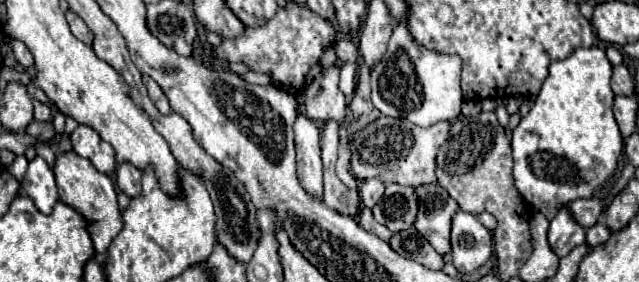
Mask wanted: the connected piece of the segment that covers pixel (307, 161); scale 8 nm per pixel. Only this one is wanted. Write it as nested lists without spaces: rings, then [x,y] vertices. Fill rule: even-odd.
[[[298,115],[294,123],[296,161],[300,185],[314,197],[322,199],[322,159],[320,159],[320,131],[306,115]]]

